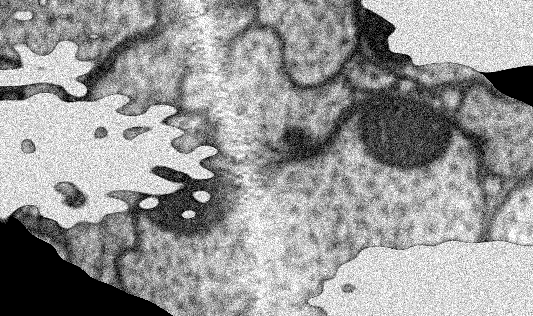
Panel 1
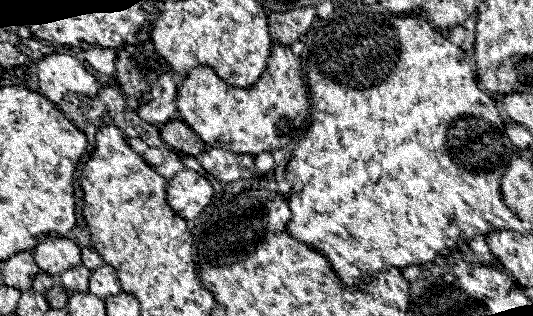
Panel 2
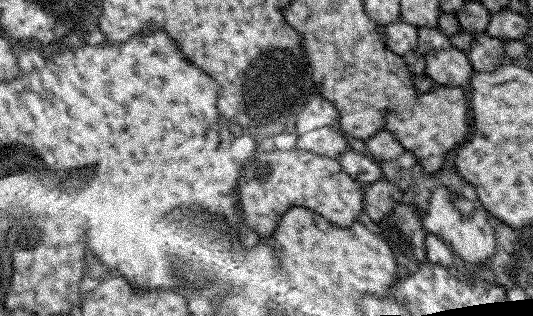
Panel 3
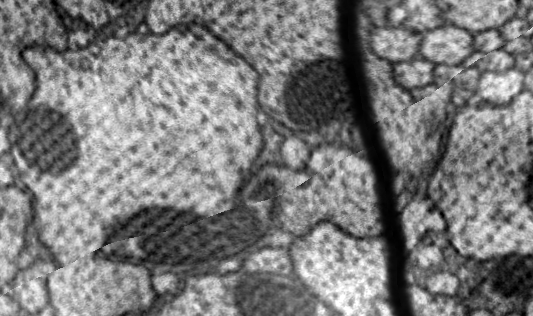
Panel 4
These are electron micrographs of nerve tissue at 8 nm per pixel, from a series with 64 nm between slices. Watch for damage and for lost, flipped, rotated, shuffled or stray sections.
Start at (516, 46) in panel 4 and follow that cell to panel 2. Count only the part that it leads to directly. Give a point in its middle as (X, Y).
(56, 296)

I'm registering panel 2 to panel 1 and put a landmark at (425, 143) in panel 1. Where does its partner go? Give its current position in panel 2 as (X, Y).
(381, 46)

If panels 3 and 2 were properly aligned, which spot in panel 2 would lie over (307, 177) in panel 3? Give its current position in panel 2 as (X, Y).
(235, 127)

